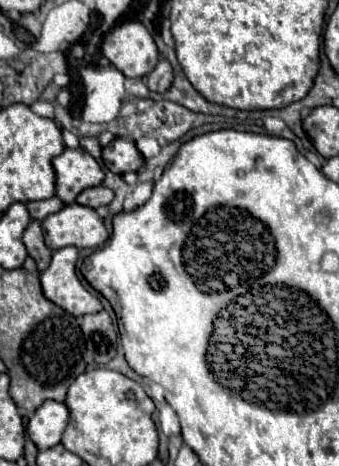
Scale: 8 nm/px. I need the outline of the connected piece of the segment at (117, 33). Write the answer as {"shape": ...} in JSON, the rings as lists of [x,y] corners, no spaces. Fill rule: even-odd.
{"shape":[[[140,21],[116,25],[103,37],[100,48],[126,77],[144,77],[158,63],[158,47]]]}

